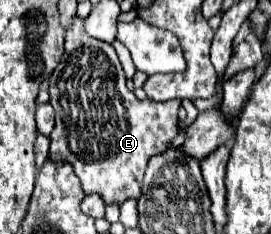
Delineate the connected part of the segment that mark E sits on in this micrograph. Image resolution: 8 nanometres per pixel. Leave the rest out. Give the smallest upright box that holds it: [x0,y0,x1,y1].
[50,16,180,206]

